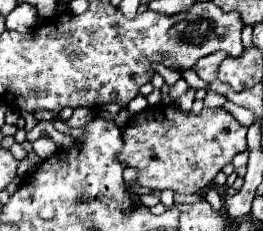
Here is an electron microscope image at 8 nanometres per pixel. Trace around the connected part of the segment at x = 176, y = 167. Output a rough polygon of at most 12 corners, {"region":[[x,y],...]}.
{"region":[[153,105],[117,159],[151,191],[199,193],[247,149],[225,109]]}

